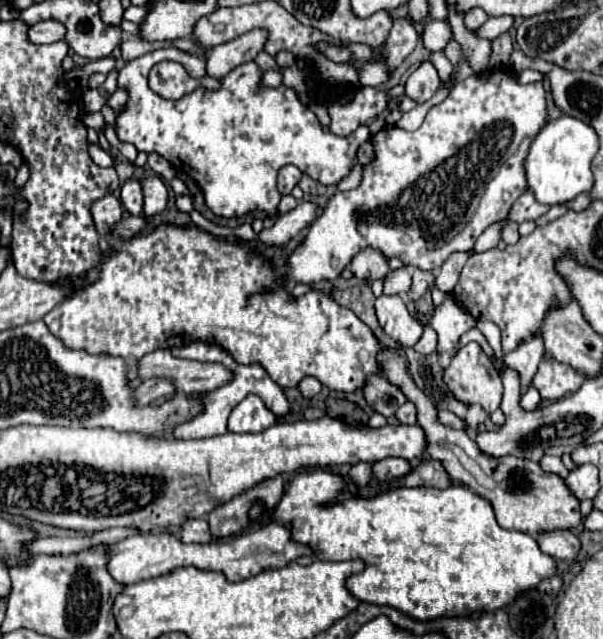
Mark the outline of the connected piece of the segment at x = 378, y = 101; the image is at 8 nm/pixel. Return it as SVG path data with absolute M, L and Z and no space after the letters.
M398 85L394 87L390 93L382 93L374 87L362 87L358 89L358 93L354 95L354 99L348 105L336 105L332 103L328 107L332 123L330 123L330 131L338 137L348 137L350 133L354 133L360 125L372 121L378 113L384 111L386 103L388 103L388 95L390 97L398 97L404 93L404 87Z

